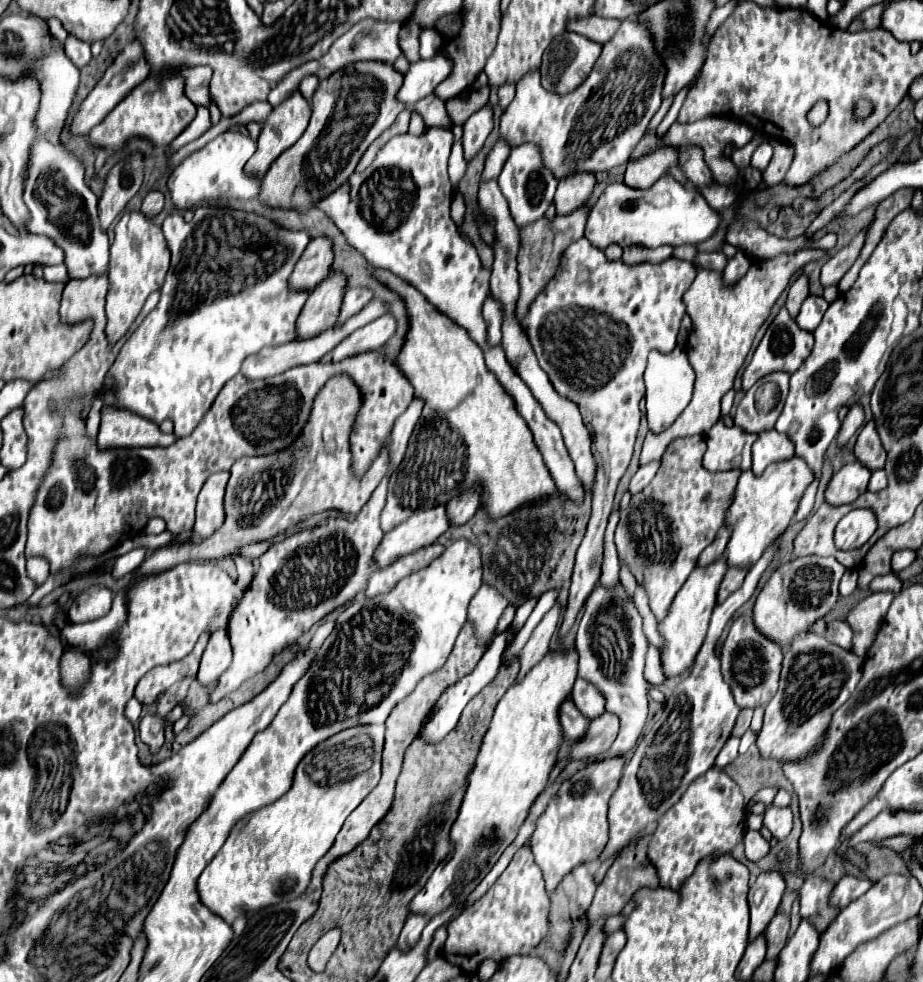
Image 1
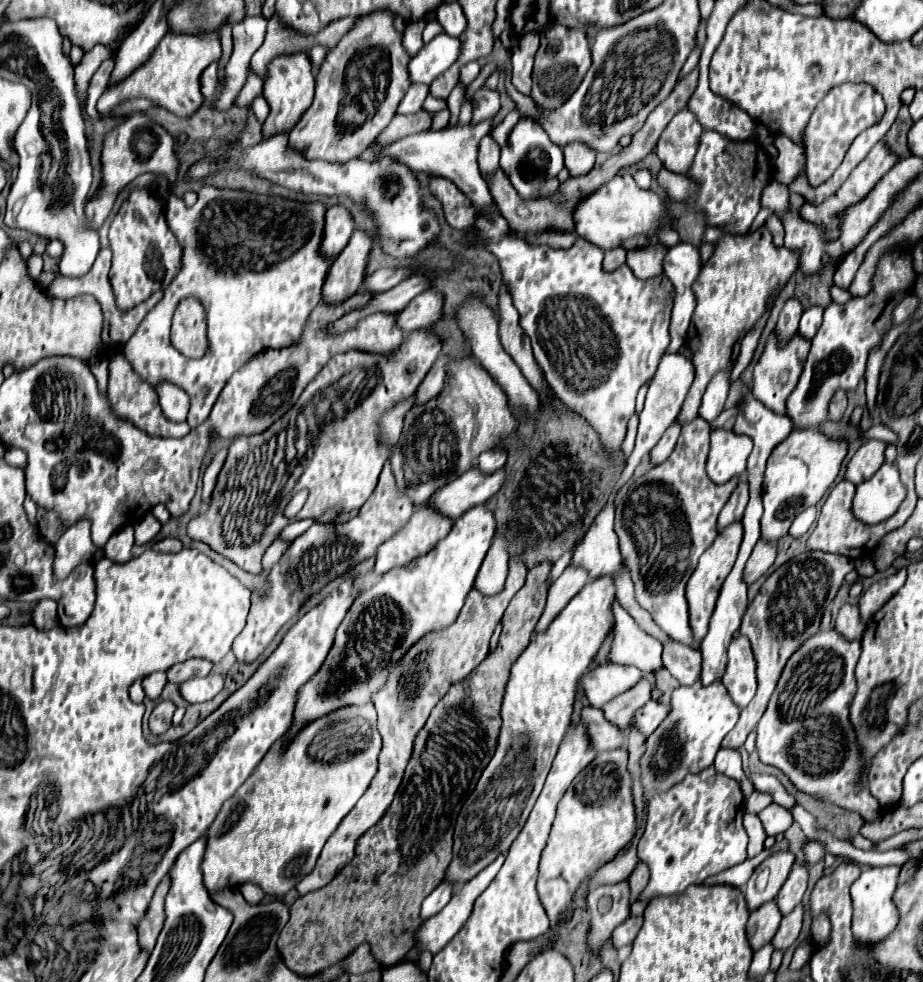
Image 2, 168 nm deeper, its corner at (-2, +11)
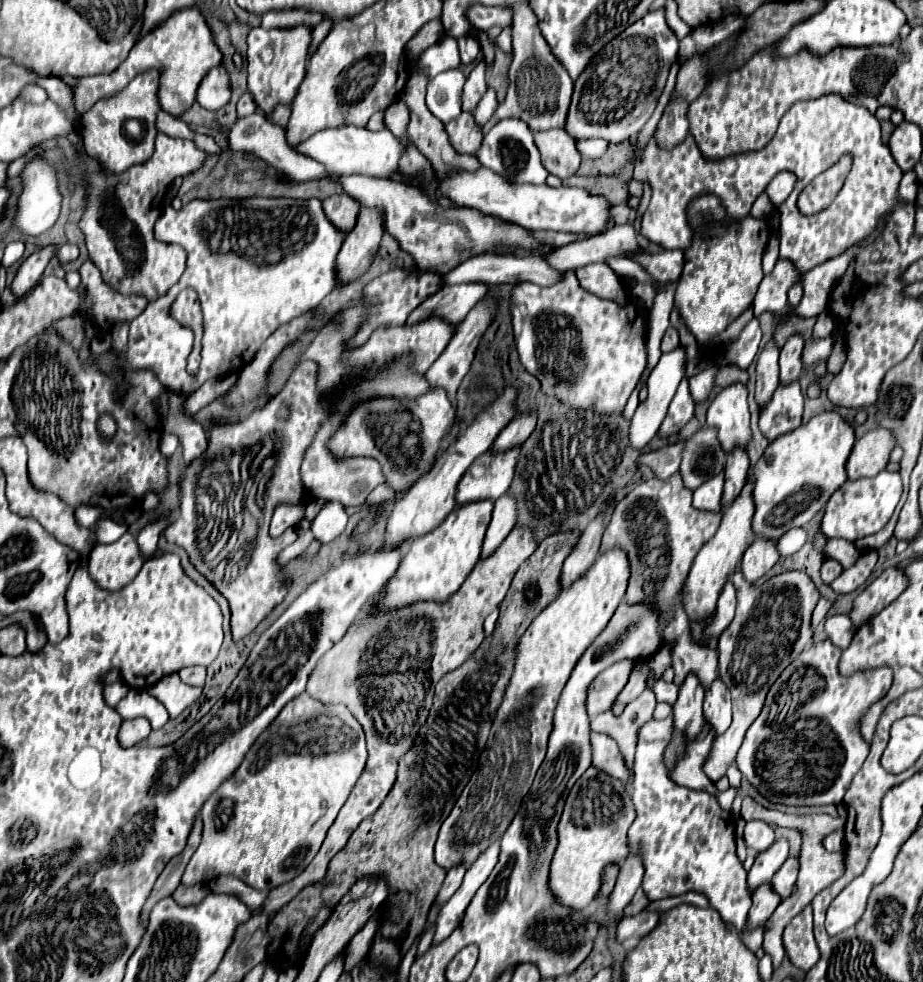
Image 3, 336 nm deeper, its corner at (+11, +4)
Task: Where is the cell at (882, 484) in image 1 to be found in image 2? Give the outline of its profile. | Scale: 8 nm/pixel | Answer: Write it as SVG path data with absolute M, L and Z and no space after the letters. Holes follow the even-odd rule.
M884 462L870 480L856 486L854 514L866 524L878 524L896 512L904 496L906 488L900 482L898 468Z

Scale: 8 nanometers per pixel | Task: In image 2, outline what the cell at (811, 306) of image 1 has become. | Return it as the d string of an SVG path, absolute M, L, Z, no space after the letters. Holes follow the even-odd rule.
M810 306L808 310L804 310L802 320L800 320L800 330L798 330L804 338L812 338L818 332L820 320L822 320L822 312L824 310L820 306Z

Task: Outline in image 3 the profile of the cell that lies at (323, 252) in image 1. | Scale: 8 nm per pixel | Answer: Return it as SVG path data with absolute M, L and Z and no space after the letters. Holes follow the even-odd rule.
M347 193L331 195L323 201L323 211L325 211L327 219L331 219L335 223L335 227L339 227L339 231L343 231L343 233L347 233L355 227L359 209L361 209L361 203L355 201L353 197L349 197Z

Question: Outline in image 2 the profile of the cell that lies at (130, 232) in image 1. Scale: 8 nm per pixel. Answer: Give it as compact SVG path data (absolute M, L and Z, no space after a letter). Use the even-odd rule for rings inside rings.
M132 190L110 226L112 270L110 284L116 306L126 312L144 302L152 292L164 290L180 270L180 244L164 218L164 202L148 190Z

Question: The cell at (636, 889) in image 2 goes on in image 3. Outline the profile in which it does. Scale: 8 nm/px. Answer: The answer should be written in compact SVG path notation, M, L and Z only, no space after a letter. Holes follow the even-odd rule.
M639 889L637 893L635 893L635 897L631 899L631 903L625 907L625 915L637 915L637 913L641 913L643 909L647 909L649 907L649 899L645 897L645 893Z

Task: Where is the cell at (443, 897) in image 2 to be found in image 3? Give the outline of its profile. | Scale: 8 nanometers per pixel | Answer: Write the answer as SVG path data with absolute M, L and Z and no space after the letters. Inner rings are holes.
M459 863L459 865L455 865L455 867L451 867L451 869L447 871L447 877L445 877L445 881L443 881L443 887L441 887L435 903L445 903L445 901L451 899L451 895L459 889L465 871L467 871L467 865L465 865L465 863Z

